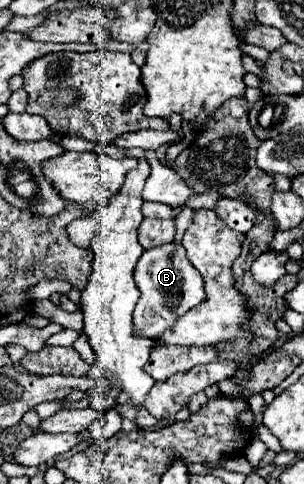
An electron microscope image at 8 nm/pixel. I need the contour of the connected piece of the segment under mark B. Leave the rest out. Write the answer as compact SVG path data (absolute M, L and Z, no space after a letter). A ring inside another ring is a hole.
M164 244L150 250L144 250L142 258L136 264L134 270L136 284L142 292L142 298L136 304L134 310L134 322L136 322L136 334L140 338L154 340L160 332L170 328L180 316L184 316L188 310L196 308L200 302L204 302L204 282L196 268L186 258L186 250L182 244Z

